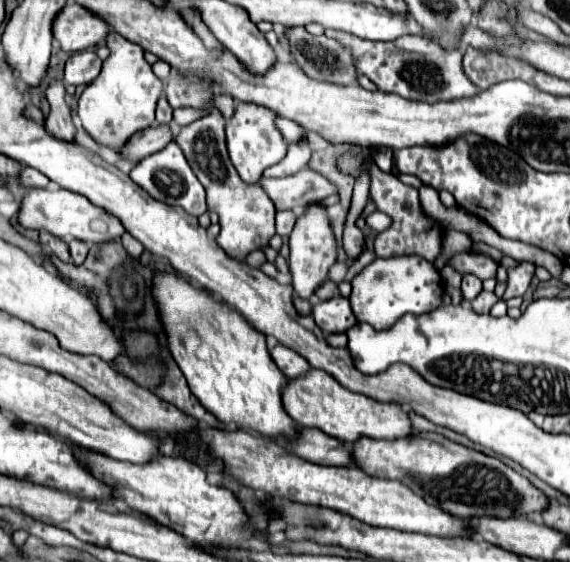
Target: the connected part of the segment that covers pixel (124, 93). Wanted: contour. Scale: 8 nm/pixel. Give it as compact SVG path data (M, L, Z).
M110 31L106 47L110 49L110 55L104 61L98 79L80 95L78 117L84 131L92 135L94 141L120 151L120 147L136 131L142 131L154 123L154 109L162 93L162 81L152 73L152 67L144 59L144 49L140 45L130 43L122 35L114 35L114 31Z

